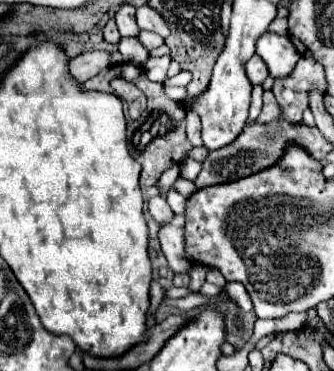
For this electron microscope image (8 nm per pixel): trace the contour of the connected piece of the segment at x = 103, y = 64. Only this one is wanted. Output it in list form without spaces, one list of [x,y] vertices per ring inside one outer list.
[[[86,51],[70,61],[70,73],[80,81],[88,81],[102,69],[110,67],[110,51]]]

